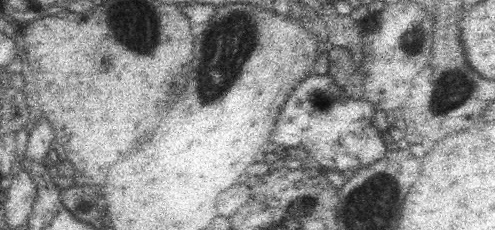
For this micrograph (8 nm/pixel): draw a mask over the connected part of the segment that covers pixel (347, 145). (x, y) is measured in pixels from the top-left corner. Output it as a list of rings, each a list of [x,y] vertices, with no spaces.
[[[312,74],[282,106],[270,140],[278,146],[302,146],[324,168],[352,173],[384,158],[387,152],[382,137],[384,128],[375,104],[364,98],[348,98],[328,74]]]

